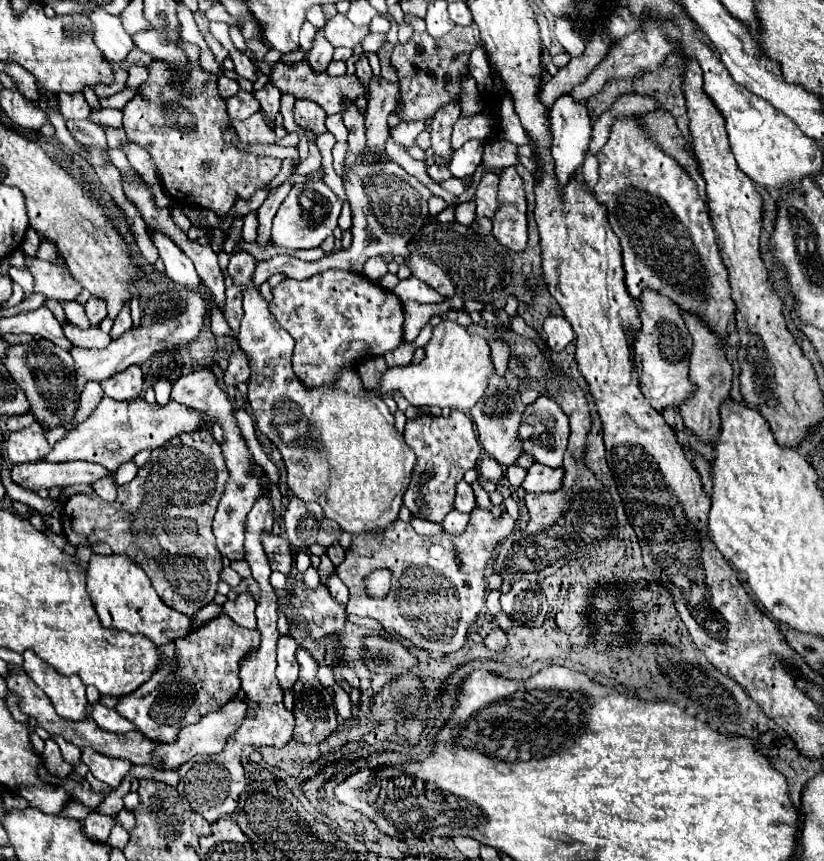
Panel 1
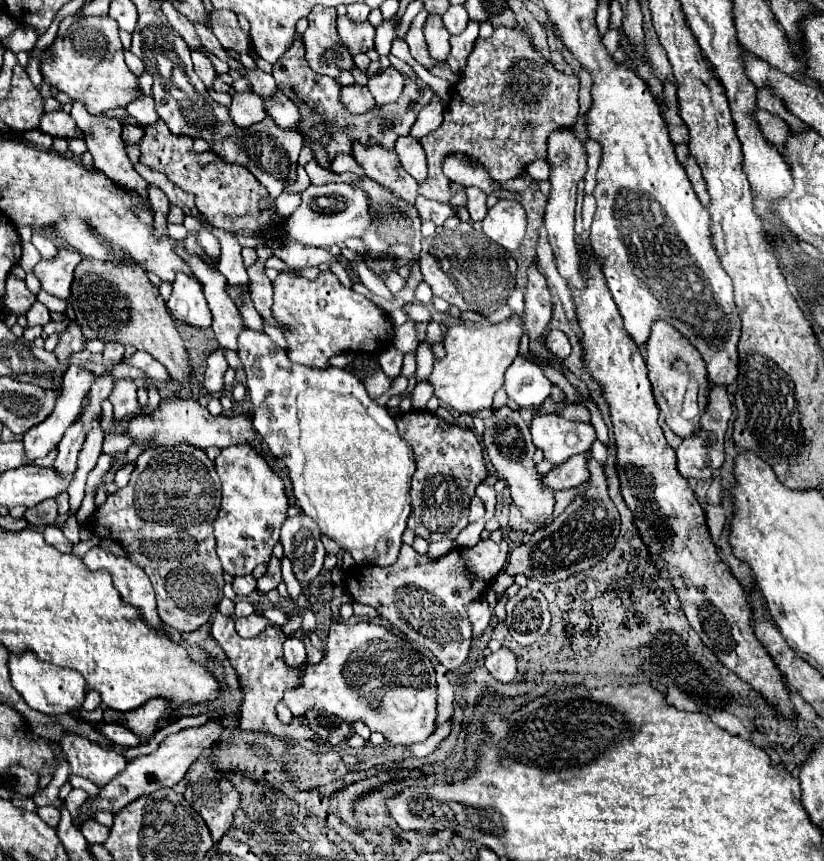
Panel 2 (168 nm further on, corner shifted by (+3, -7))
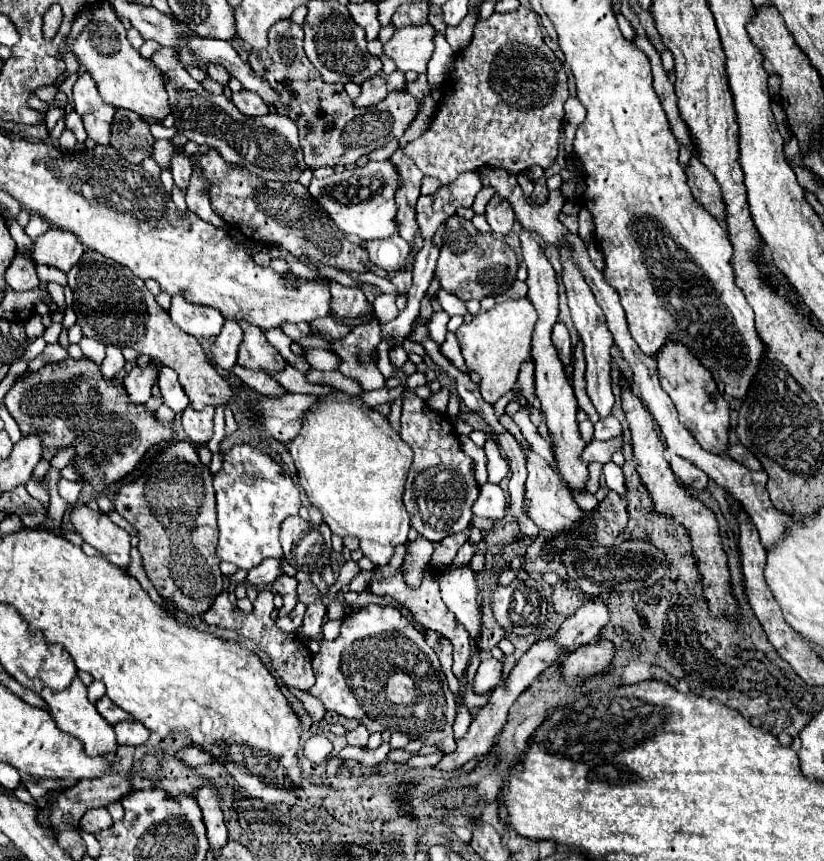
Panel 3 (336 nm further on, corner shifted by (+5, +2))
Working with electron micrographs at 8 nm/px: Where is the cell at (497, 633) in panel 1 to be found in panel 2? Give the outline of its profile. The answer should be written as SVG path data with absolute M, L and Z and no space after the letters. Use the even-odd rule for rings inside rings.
M501 648L485 658L485 668L497 682L511 682L517 676L517 658L511 650Z

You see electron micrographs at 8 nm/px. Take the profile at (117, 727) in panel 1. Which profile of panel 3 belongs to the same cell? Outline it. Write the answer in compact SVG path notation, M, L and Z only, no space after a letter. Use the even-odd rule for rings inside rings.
M121 721L113 725L119 745L143 745L149 739L149 729L139 721Z

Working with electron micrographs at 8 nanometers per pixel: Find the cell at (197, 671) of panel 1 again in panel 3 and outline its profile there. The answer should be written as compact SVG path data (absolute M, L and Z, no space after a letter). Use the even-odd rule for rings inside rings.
M107 695L105 697L101 697L99 701L97 701L97 705L95 705L97 709L99 709L99 713L107 719L107 723L111 723L111 725L115 725L115 723L119 723L119 721L127 721L129 719L129 715L123 711L123 709L119 709Z

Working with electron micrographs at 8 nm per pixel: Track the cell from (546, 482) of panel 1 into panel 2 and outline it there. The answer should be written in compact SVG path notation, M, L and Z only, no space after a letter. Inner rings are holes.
M591 452L577 454L577 456L571 456L569 460L565 460L563 464L559 464L559 468L555 466L549 474L545 474L545 484L549 484L549 488L553 488L553 492L557 492L557 490L575 488L575 486L587 482L591 476L587 470L589 456L591 456Z

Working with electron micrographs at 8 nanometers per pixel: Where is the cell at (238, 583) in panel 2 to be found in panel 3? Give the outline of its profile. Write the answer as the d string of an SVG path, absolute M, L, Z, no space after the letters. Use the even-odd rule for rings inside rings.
M265 559L263 563L259 563L259 567L247 571L247 583L251 587L265 587L271 585L279 575L281 575L281 559Z

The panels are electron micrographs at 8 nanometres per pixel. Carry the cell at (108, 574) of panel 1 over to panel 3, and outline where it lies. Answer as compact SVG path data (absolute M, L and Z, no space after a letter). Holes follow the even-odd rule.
M85 505L77 507L71 515L75 531L85 543L95 547L109 563L121 569L129 569L129 533L109 521L103 511L89 511Z

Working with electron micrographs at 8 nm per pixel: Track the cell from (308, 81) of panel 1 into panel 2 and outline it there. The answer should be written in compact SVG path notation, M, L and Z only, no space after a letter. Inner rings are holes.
M359 84L341 88L341 100L347 106L347 110L353 114L365 114L367 110L375 108L375 100L371 92L367 90L367 86L359 86Z

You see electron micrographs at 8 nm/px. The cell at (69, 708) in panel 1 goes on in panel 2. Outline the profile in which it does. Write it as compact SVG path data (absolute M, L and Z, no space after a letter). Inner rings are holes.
M29 650L23 654L9 654L9 674L11 674L13 688L23 696L23 700L31 708L43 714L51 714L51 716L67 714L73 708L81 708L85 700L85 678L81 674L77 674L71 668L61 668L61 666L41 662Z

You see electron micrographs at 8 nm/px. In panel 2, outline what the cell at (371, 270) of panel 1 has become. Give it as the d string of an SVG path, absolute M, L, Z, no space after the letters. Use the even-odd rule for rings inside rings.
M393 272L393 274L389 274L389 276L385 278L385 286L387 286L393 294L397 294L399 290L403 290L403 286L405 286L405 278L401 278L397 272Z

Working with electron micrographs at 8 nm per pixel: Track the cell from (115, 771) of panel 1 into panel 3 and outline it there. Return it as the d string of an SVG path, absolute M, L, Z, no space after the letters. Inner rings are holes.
M77 677L65 691L47 691L43 689L41 691L41 697L45 699L45 703L49 705L49 713L51 717L55 719L57 727L73 737L77 737L83 747L85 747L85 753L89 757L103 757L103 755L111 755L117 751L117 741L115 741L115 733L113 733L113 727L99 715L99 711L95 709L93 703L89 703L87 699L87 687L81 683L81 679Z

